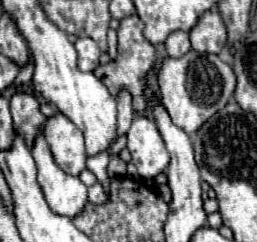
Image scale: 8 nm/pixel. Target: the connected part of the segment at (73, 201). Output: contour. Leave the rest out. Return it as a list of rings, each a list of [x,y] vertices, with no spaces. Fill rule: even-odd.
[[[43,136],[35,140],[33,158],[37,164],[37,182],[45,194],[49,208],[67,218],[75,218],[83,212],[87,204],[87,186],[75,178],[65,174],[55,162],[49,152],[49,146]]]

